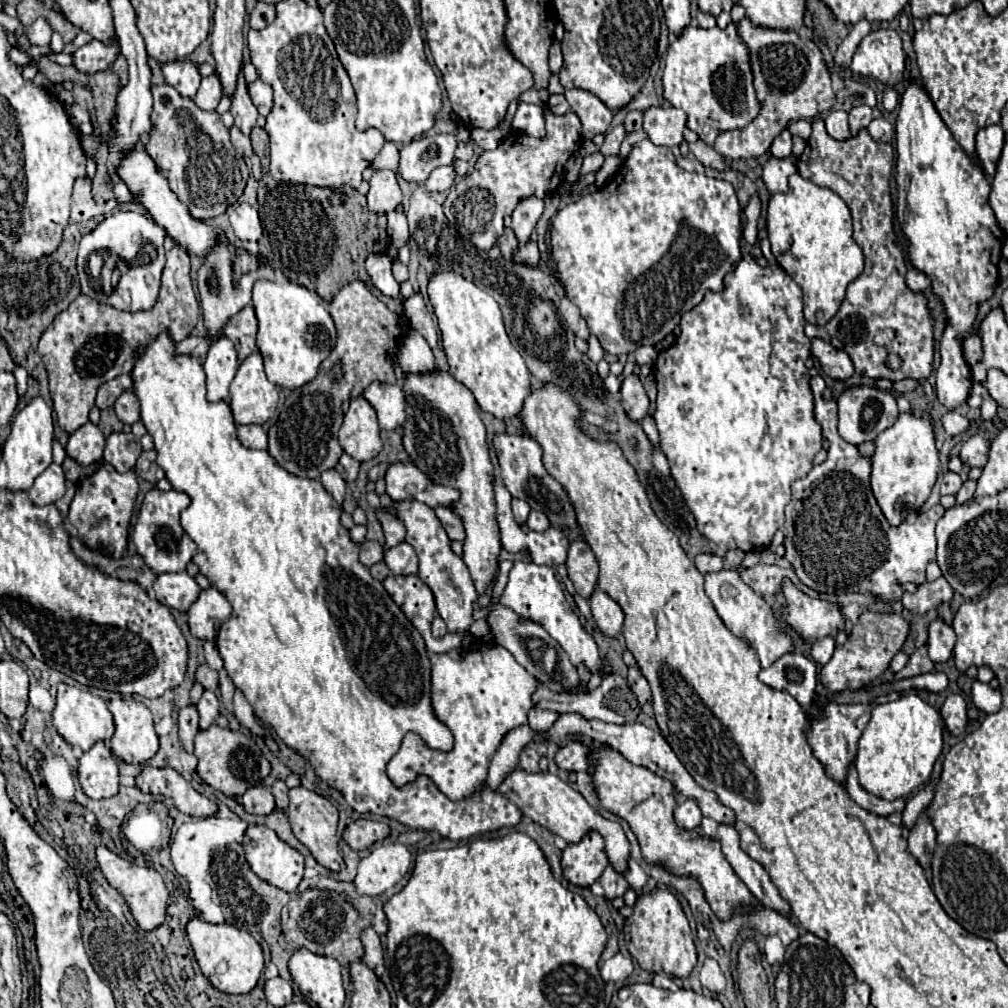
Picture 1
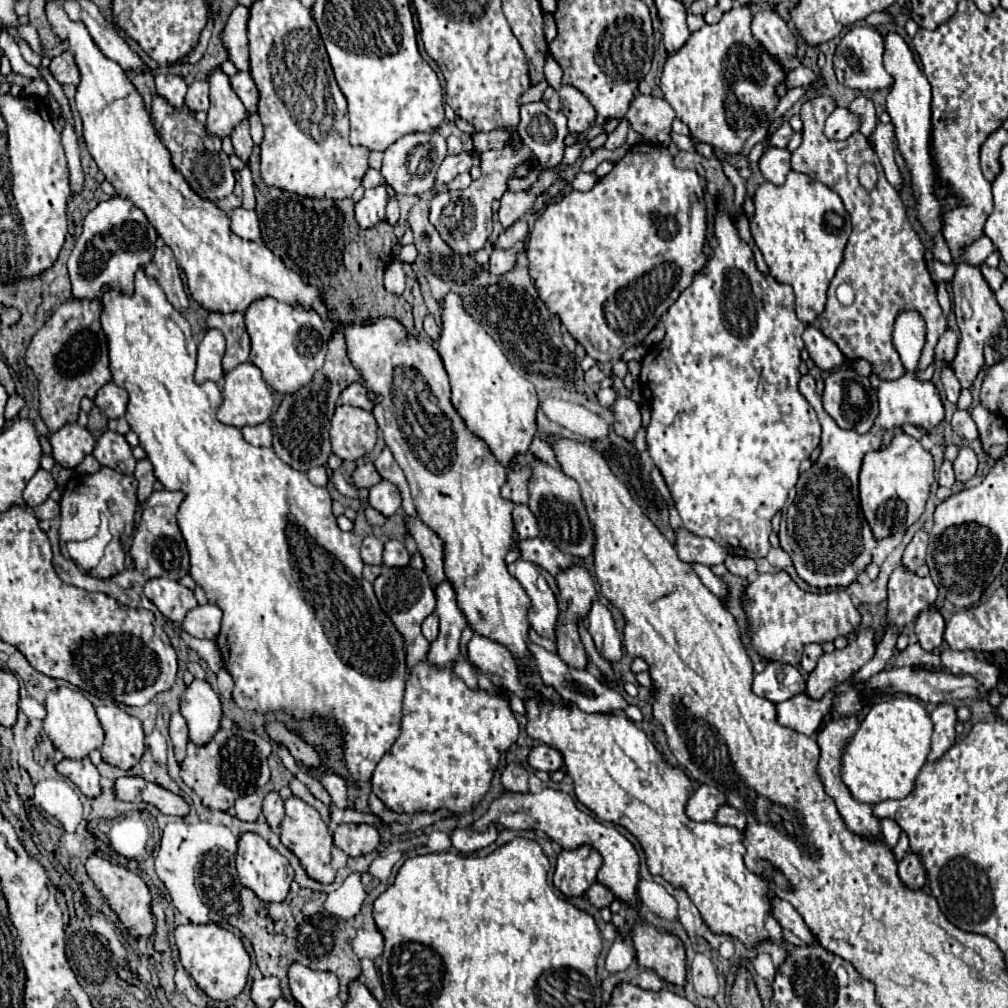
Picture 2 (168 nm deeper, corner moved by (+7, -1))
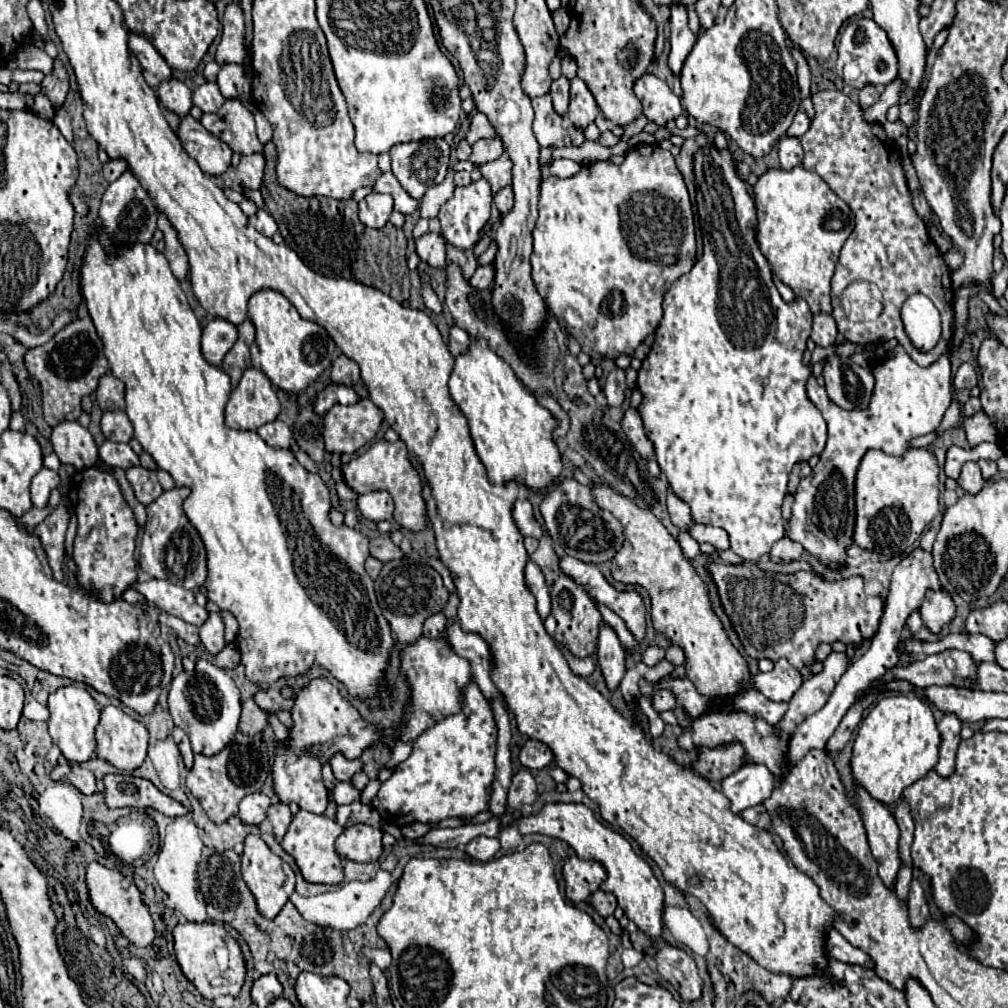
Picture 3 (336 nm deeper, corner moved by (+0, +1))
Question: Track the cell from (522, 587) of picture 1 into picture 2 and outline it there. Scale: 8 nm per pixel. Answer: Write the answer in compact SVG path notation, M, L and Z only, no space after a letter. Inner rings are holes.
M517 559L509 565L511 575L521 583L525 593L531 599L529 607L529 623L541 635L555 639L555 623L557 623L557 601L553 591L549 589L543 575L537 571L535 563Z

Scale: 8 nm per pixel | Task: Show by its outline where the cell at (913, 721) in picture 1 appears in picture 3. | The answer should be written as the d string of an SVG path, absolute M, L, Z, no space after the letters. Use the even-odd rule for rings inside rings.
M886 695L862 721L852 751L852 775L870 793L872 799L890 805L896 803L906 787L924 779L938 763L940 733L932 709L914 695Z

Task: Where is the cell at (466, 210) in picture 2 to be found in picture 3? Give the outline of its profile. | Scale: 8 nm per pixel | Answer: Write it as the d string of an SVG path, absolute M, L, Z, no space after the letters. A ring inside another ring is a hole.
M486 179L472 181L468 187L456 187L454 195L446 205L442 205L438 219L440 219L440 229L446 239L446 243L458 247L458 249L474 249L474 245L480 241L480 233L484 225L490 219L490 207L492 207L492 193L490 193L490 183Z

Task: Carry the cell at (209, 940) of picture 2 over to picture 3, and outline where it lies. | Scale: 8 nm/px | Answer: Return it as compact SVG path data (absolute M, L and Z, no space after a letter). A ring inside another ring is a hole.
M178 923L174 929L174 953L184 975L206 999L218 999L222 995L236 997L246 981L246 963L240 943L222 923Z

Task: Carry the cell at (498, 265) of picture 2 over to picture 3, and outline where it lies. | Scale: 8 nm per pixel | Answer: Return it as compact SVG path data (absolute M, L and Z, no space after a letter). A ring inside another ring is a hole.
M490 263L490 265L480 265L478 269L476 269L476 273L472 275L472 279L470 279L470 285L474 287L474 289L488 289L492 283L494 283L494 265Z

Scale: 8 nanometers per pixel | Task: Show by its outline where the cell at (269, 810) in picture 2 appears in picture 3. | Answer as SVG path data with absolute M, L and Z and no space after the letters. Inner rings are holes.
M282 801L272 803L272 805L268 807L268 819L272 821L272 825L274 825L274 835L276 835L276 839L280 841L280 839L284 837L286 829L288 829L290 821L292 821L292 813L290 813L288 805L282 803Z

